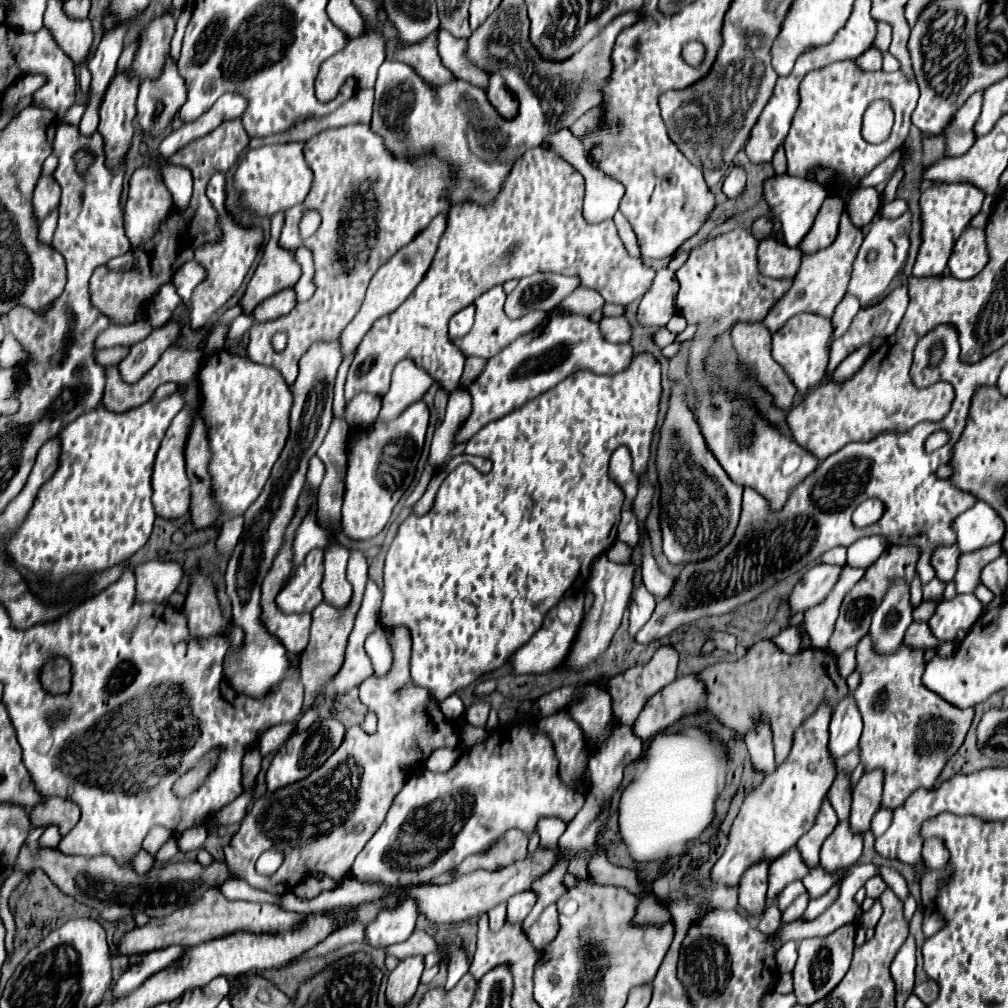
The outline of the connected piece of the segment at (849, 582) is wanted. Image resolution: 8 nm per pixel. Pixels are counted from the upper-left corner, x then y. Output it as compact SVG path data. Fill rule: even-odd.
M842 568L842 574L834 588L828 592L828 596L822 600L822 604L810 608L804 612L804 630L812 638L814 648L824 648L832 636L834 620L838 618L838 608L846 596L846 592L866 574L866 568Z

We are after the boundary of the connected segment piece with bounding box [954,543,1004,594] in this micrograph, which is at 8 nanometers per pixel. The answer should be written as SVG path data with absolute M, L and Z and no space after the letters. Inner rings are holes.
M993 544L979 550L962 554L958 560L958 572L954 576L958 594L974 594L980 584L982 568L996 560L1004 552L1001 544Z

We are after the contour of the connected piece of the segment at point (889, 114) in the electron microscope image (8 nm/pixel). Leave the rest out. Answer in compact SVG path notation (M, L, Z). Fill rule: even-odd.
M874 100L864 112L862 138L870 144L880 144L890 136L892 124L894 124L892 106L886 100Z

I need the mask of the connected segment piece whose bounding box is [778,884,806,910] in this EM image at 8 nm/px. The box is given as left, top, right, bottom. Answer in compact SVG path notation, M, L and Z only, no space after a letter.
M788 884L788 886L782 890L782 896L778 896L778 908L780 908L780 910L786 910L786 908L794 902L794 898L796 898L798 894L802 894L802 892L806 892L806 888L804 888L802 884Z

